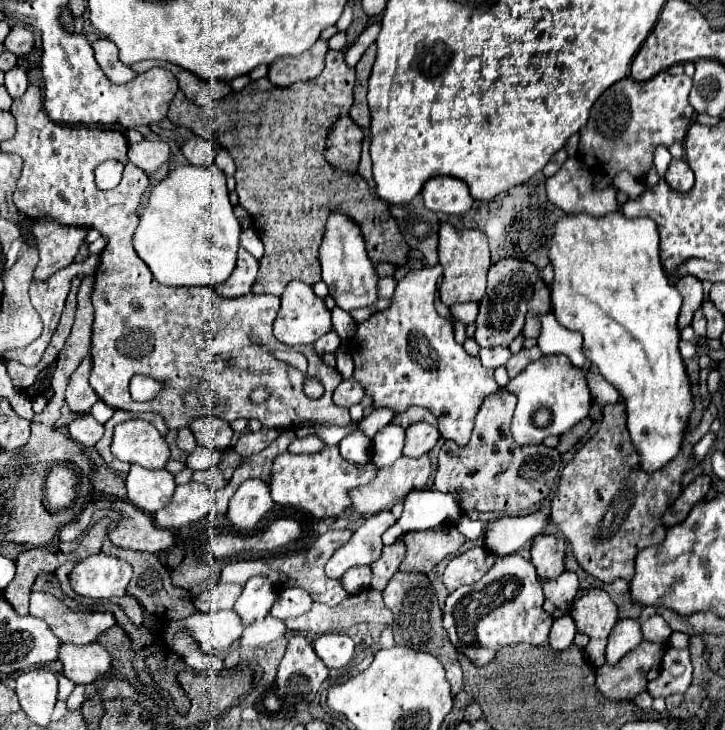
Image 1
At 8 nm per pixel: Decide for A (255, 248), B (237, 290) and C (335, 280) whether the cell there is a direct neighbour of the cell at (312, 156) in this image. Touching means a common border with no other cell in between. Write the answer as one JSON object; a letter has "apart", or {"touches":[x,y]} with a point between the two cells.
{"A":{"touches":[260,240]},"B":{"touches":[256,276]},"C":{"touches":[361,231]}}

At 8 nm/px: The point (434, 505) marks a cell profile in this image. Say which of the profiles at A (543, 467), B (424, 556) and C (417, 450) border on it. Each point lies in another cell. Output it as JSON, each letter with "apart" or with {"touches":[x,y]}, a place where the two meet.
{"A":{"touches":[453,495]},"B":{"touches":[429,529]},"C":"apart"}

